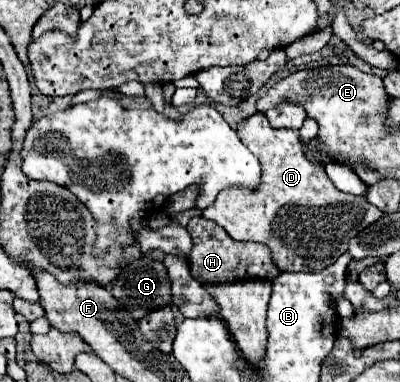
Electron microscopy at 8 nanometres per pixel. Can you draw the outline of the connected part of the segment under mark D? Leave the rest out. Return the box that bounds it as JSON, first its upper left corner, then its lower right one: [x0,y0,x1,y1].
[202,113,382,273]

